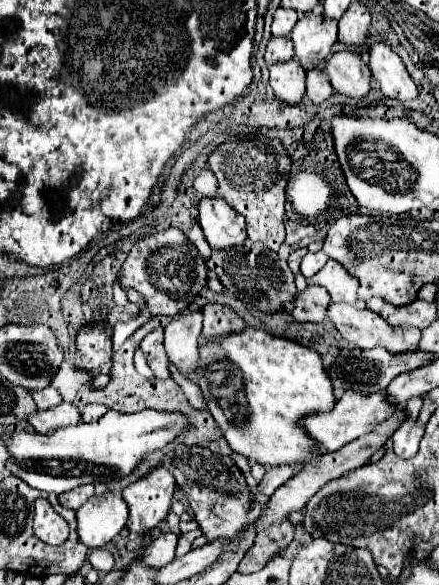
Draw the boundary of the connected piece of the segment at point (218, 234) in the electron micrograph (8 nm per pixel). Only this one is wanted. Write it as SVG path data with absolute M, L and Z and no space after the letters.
M220 197L198 203L198 223L212 249L230 249L246 241L246 219Z

